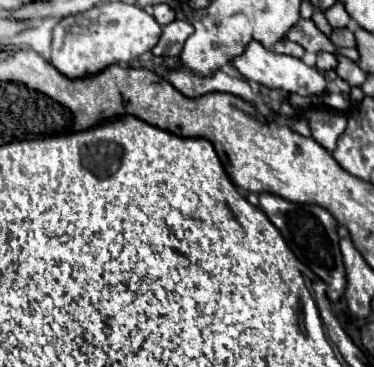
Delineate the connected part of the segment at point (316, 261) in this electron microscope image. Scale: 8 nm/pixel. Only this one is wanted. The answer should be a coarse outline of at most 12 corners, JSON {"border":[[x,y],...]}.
{"border":[[273,193],[259,207],[337,303],[347,287],[337,219]]}

